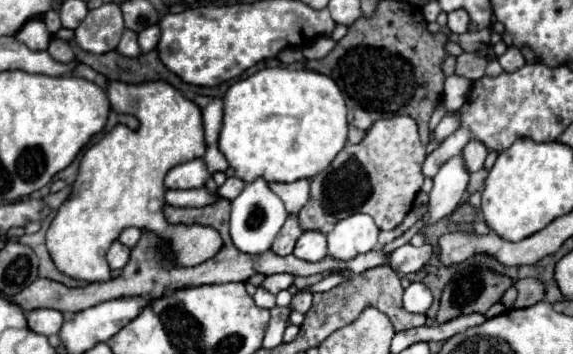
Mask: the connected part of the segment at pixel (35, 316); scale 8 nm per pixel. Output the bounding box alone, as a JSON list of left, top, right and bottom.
[25,309,63,337]

